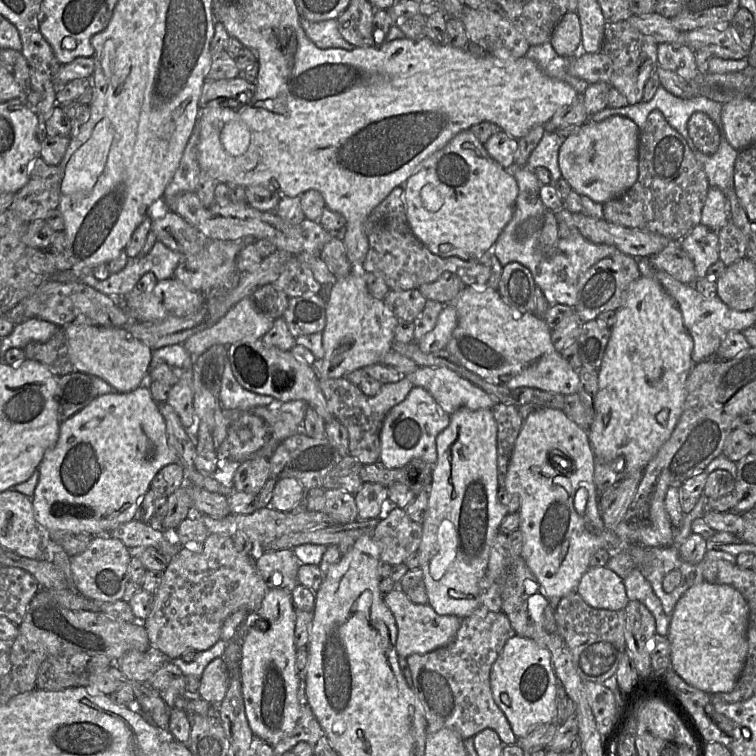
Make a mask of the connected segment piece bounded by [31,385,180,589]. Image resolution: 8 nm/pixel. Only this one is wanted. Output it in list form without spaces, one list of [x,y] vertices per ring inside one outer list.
[[[148,385],[127,393],[97,396],[86,407],[60,423],[59,437],[55,445],[45,452],[38,467],[39,480],[31,500],[35,520],[42,529],[44,557],[64,573],[69,588],[74,589],[70,556],[50,538],[50,532],[67,531],[96,536],[108,534],[118,525],[135,519],[139,502],[150,489],[153,478],[163,467],[174,463],[180,464],[180,459],[169,444],[165,420]]]

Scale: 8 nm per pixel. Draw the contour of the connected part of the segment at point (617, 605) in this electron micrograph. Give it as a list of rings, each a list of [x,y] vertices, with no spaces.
[[[589,567],[582,576],[577,592],[593,608],[623,610],[629,602],[623,579],[603,567]]]

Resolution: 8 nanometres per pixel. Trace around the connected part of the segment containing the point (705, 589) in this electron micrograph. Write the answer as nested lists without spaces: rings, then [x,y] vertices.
[[[703,581],[690,587],[670,616],[667,639],[673,670],[689,685],[709,694],[731,692],[744,668],[749,606],[743,595],[726,584]]]

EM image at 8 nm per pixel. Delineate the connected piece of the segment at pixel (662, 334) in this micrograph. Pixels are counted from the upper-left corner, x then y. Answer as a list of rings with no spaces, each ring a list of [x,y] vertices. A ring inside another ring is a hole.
[[[643,276],[633,281],[625,292],[621,307],[616,311],[616,321],[598,370],[594,420],[588,429],[591,448],[597,459],[606,462],[618,457],[625,459],[623,479],[635,473],[644,473],[649,462],[671,437],[683,411],[687,380],[693,368],[693,346],[681,311],[663,286]]]

